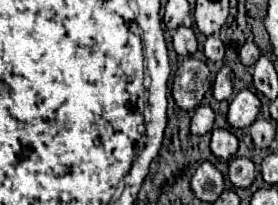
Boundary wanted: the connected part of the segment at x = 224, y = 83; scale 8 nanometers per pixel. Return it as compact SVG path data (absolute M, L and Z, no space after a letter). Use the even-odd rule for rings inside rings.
M223 65L213 83L213 97L217 101L223 101L229 99L231 93L233 93L233 71L229 65Z

